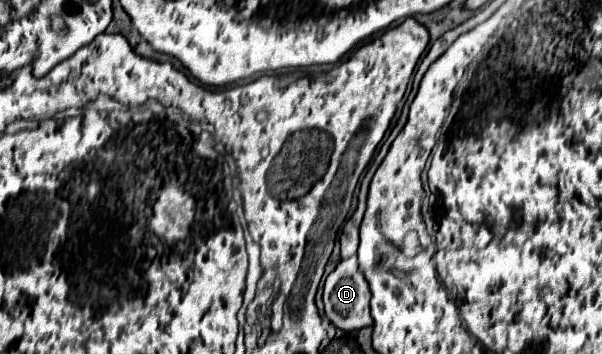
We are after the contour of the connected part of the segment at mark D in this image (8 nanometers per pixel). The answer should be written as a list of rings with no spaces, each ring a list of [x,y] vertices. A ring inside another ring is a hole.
[[[352,256],[348,260],[340,260],[340,264],[328,274],[324,284],[324,308],[330,322],[342,330],[360,330],[364,326],[372,326],[370,316],[370,290],[364,280],[364,274],[358,268],[358,258]]]

